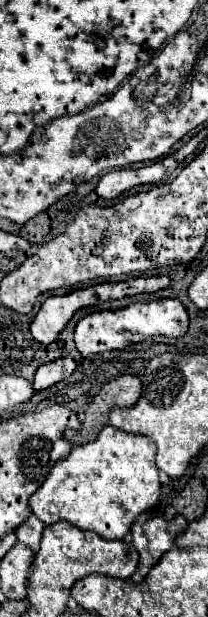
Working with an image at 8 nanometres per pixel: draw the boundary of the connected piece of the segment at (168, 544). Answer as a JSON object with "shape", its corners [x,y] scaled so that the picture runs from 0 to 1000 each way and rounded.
{"shape":[[[726,838],[697,844],[649,844],[630,854],[639,867],[639,887],[668,896],[668,919],[649,932],[630,935],[639,945],[678,945],[716,922],[764,912],[764,906],[841,887],[841,870],[899,854],[889,838],[841,838],[841,851],[803,848],[774,838]]]}

